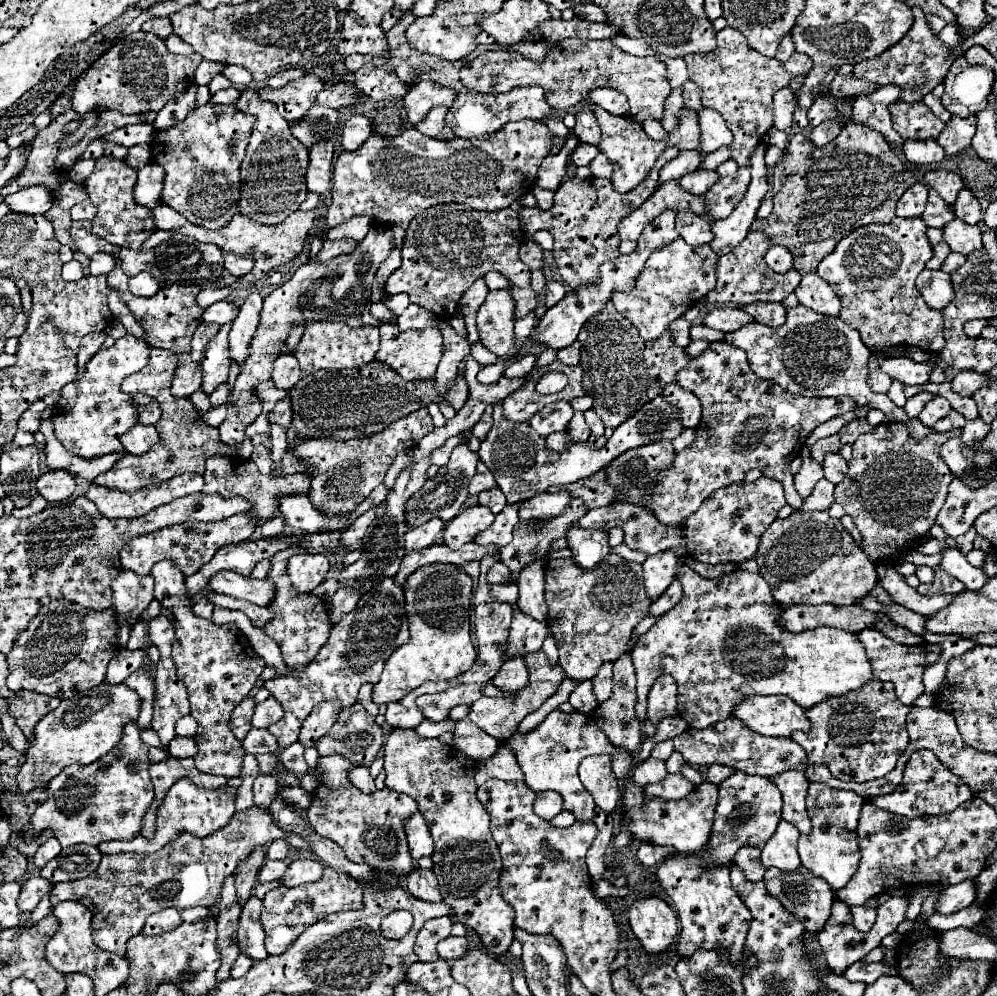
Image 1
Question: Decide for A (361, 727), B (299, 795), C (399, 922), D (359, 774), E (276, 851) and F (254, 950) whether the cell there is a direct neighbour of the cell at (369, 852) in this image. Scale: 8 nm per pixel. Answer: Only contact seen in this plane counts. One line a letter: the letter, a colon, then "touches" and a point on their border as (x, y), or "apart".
A: touches (341, 756)
B: touches (309, 803)
C: apart
D: touches (355, 785)
E: apart
F: apart

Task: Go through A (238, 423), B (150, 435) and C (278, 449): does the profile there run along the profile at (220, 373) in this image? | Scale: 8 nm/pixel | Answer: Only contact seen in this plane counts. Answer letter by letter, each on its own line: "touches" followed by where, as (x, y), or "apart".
A: apart
B: apart
C: apart

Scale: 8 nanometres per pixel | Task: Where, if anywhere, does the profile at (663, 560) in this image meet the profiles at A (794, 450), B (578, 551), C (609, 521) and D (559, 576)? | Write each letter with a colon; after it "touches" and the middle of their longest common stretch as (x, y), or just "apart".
A: apart
B: apart
C: touches (660, 552)
D: touches (644, 584)

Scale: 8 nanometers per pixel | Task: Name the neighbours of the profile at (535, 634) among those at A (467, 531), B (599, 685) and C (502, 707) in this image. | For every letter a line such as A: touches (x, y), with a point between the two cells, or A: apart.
A: apart
B: apart
C: touches (532, 652)

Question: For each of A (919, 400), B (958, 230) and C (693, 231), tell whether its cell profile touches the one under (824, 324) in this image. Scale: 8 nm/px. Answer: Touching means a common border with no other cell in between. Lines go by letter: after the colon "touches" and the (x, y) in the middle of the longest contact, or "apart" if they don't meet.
A: touches (908, 414)
B: apart
C: apart

